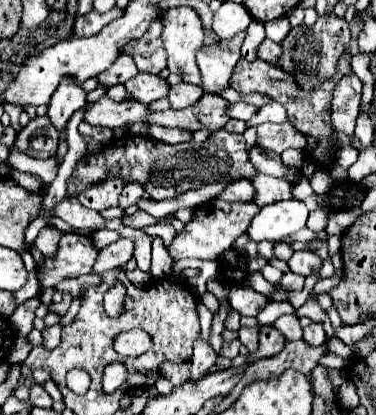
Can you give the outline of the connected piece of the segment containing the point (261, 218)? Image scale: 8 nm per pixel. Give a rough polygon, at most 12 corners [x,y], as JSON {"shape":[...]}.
{"shape":[[298,199],[260,209],[246,235],[280,243],[300,231],[308,209]]}

